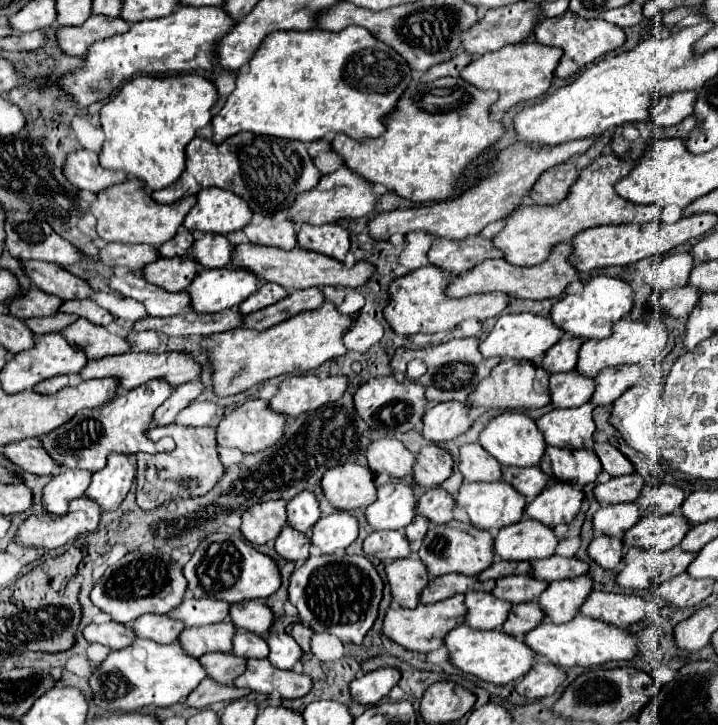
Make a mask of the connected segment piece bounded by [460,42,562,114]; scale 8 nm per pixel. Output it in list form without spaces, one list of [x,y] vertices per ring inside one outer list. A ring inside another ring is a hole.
[[[538,42],[534,44],[512,44],[506,48],[500,48],[498,52],[488,52],[486,56],[472,60],[462,72],[460,76],[468,82],[474,84],[476,88],[482,90],[496,90],[500,94],[498,102],[492,104],[492,114],[500,114],[506,112],[508,108],[516,106],[518,102],[528,102],[528,100],[536,100],[540,98],[548,86],[550,80],[554,76],[556,64],[560,62],[562,50],[552,48],[552,46],[542,46]]]

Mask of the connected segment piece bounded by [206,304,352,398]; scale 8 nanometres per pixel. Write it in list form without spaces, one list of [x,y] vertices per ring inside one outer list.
[[[324,304],[322,310],[302,312],[262,332],[236,328],[236,330],[210,336],[210,340],[216,342],[216,346],[206,348],[206,356],[210,358],[210,366],[212,366],[214,394],[220,398],[234,396],[270,378],[276,378],[282,374],[310,372],[328,360],[344,356],[346,346],[342,344],[342,336],[350,324],[352,324],[350,316],[340,314],[334,304]]]

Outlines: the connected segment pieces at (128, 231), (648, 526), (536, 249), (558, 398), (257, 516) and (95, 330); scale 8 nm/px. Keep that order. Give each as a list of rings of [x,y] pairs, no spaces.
[[[130,178],[122,184],[100,190],[96,194],[94,204],[90,206],[90,212],[96,218],[96,228],[94,230],[104,242],[162,246],[166,240],[170,240],[176,234],[184,216],[192,210],[194,204],[196,204],[196,196],[188,196],[188,198],[182,198],[182,200],[172,202],[172,204],[158,204],[144,190],[140,180]]]
[[[678,512],[666,516],[644,516],[634,528],[624,534],[624,546],[632,548],[652,548],[670,550],[682,542],[686,532],[690,530],[690,522]]]
[[[606,154],[606,156],[600,156],[596,158],[592,164],[588,164],[578,180],[570,186],[570,192],[568,196],[558,202],[558,204],[552,204],[552,206],[518,206],[514,212],[510,212],[506,216],[506,224],[504,228],[492,238],[494,246],[498,250],[504,252],[504,260],[508,264],[514,264],[514,266],[534,266],[538,262],[542,262],[548,252],[558,244],[558,242],[570,242],[578,232],[582,230],[588,230],[588,228],[594,228],[594,226],[604,226],[604,224],[646,224],[646,222],[660,222],[660,208],[658,206],[640,206],[640,204],[632,204],[632,202],[626,202],[622,200],[616,192],[614,192],[614,184],[624,178],[630,170],[634,168],[634,162],[630,160],[622,160],[614,154]]]
[[[578,370],[552,374],[550,390],[552,390],[552,404],[556,408],[576,408],[586,404],[594,394],[594,378],[584,376]]]
[[[268,500],[254,504],[242,514],[242,536],[254,544],[262,546],[278,538],[282,526],[286,524],[286,500]]]
[[[78,318],[74,324],[66,326],[66,330],[62,330],[62,336],[66,342],[70,342],[70,346],[86,352],[86,358],[104,358],[130,350],[124,338],[114,336],[104,326],[94,326],[84,318]]]

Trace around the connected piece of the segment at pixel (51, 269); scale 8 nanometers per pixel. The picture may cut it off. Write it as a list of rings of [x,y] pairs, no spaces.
[[[28,260],[28,262],[22,262],[22,270],[36,288],[44,290],[46,294],[54,294],[60,300],[74,300],[74,298],[90,298],[92,296],[92,290],[84,280],[72,276],[70,272],[62,270],[56,264]]]

